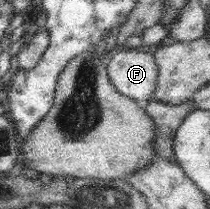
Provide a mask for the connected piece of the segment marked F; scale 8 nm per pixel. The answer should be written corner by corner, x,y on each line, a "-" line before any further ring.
153,49
118,51
107,64
111,81
121,93
134,100
151,101
159,82
159,64

